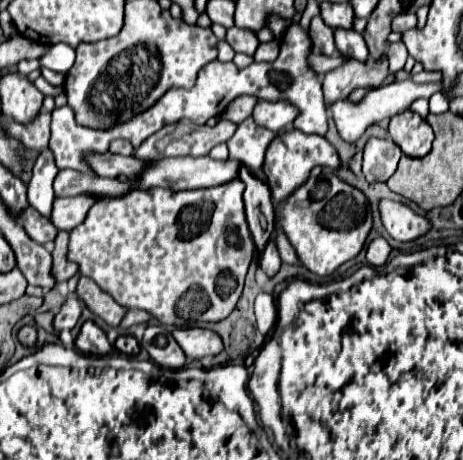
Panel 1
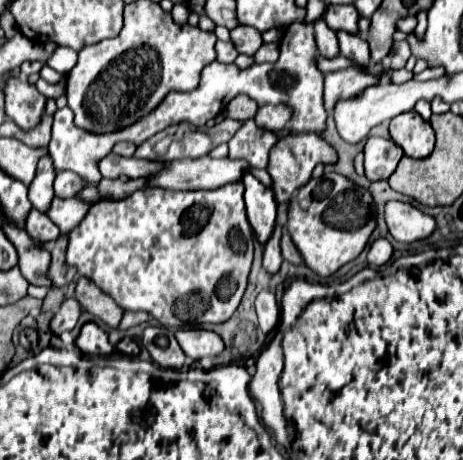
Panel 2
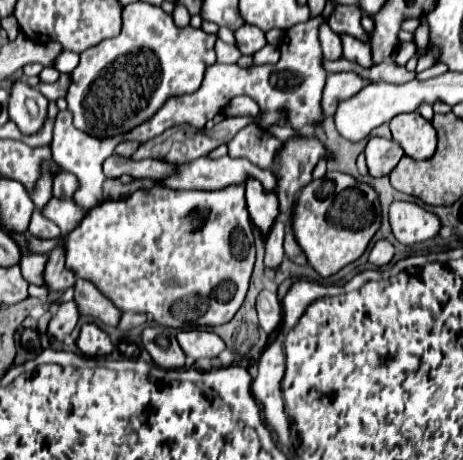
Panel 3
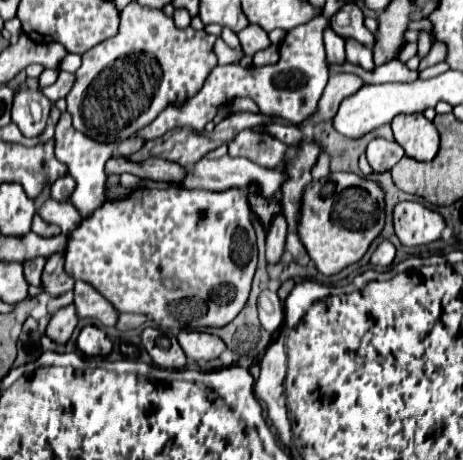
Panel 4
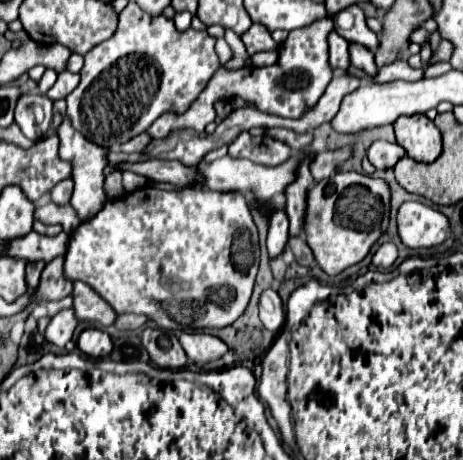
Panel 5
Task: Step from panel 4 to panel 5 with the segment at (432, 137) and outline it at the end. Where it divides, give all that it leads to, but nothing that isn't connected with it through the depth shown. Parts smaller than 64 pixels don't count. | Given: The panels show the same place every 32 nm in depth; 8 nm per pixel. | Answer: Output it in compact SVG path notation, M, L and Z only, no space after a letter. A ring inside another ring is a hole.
M426 114L402 116L394 124L396 140L406 154L418 162L432 162L442 152L440 130Z

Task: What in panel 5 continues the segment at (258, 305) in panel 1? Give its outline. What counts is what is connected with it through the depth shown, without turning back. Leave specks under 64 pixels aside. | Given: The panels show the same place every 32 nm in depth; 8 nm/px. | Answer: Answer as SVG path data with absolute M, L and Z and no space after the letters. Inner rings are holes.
M272 288L264 290L260 296L260 320L272 332L278 332L284 326L284 320L286 320L284 304L282 304L278 292Z

